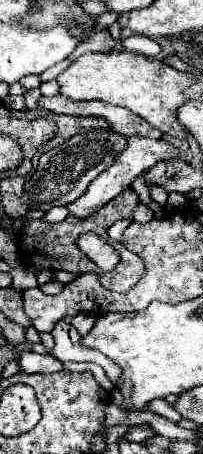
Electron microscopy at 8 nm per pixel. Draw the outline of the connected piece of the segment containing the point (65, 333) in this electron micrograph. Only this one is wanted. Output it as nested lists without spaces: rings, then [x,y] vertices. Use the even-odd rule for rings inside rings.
[[[58,321],[52,335],[54,335],[54,341],[56,341],[54,357],[58,361],[92,361],[106,371],[106,375],[110,377],[112,383],[118,381],[118,375],[120,375],[118,365],[112,363],[112,359],[106,359],[106,355],[102,355],[98,351],[90,351],[86,347],[80,347],[80,343],[78,343],[80,335],[70,323]]]

